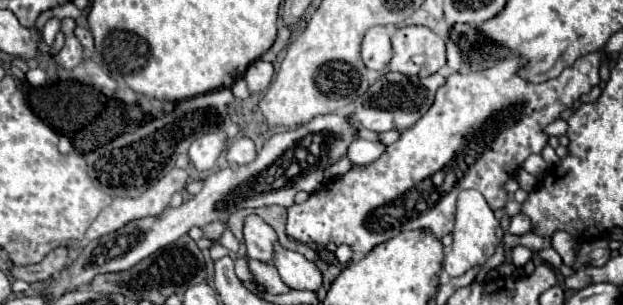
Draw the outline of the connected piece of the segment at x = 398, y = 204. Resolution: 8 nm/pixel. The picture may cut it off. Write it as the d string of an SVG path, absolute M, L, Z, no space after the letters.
M603 51L579 57L559 77L531 83L519 75L523 57L509 57L497 65L473 73L453 73L437 91L431 109L387 151L367 165L339 179L327 181L307 201L287 209L287 235L301 243L349 245L367 255L377 245L401 231L423 229L443 239L453 231L455 201L459 191L477 189L493 211L507 201L503 183L523 165L531 153L547 145L543 129L573 107L573 103L599 85Z

